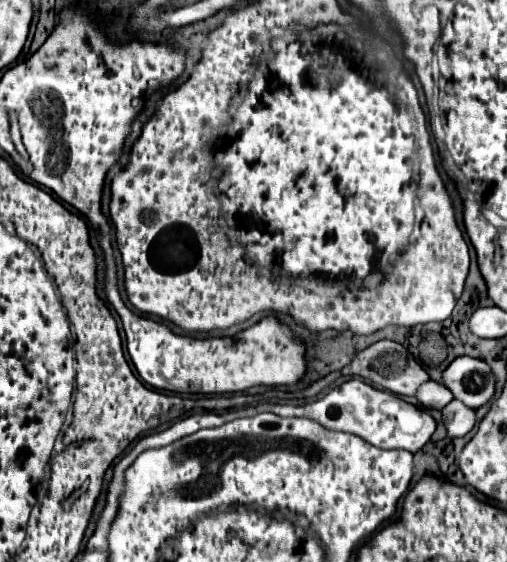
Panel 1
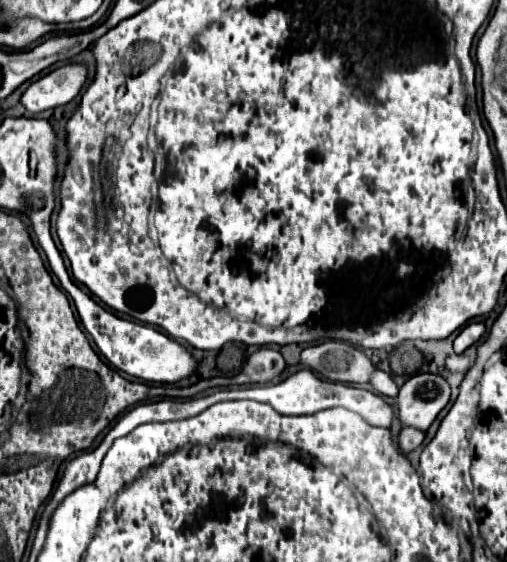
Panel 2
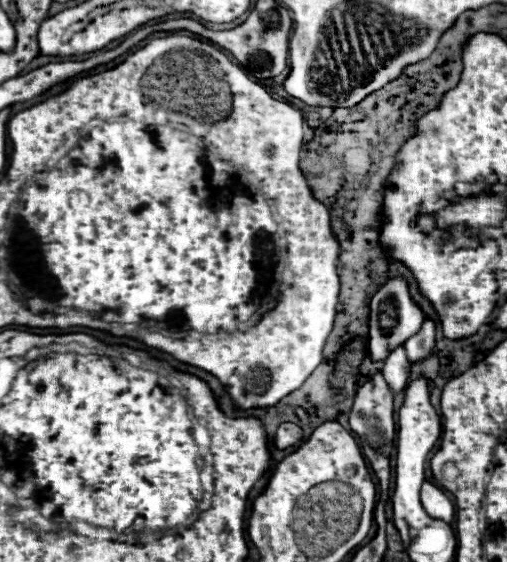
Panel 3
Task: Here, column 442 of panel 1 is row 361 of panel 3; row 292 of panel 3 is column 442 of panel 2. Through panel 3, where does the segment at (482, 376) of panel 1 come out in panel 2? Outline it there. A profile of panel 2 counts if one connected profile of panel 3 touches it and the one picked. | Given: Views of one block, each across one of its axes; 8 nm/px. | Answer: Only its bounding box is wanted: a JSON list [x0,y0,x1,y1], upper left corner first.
[398,374,450,430]

